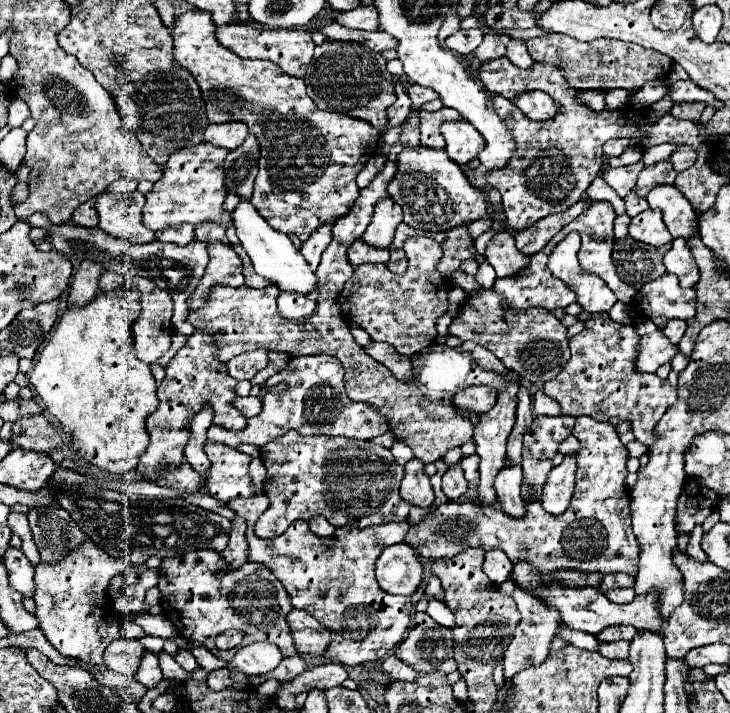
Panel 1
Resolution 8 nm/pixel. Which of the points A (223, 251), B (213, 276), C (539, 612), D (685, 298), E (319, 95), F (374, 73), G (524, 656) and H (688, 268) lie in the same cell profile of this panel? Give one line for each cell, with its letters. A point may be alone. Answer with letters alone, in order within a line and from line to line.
A B
C G
D
E F
H

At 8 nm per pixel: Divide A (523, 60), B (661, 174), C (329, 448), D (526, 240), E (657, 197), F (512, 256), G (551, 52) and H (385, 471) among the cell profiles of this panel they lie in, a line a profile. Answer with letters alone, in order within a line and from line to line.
A
B
C H
D
E
F
G

